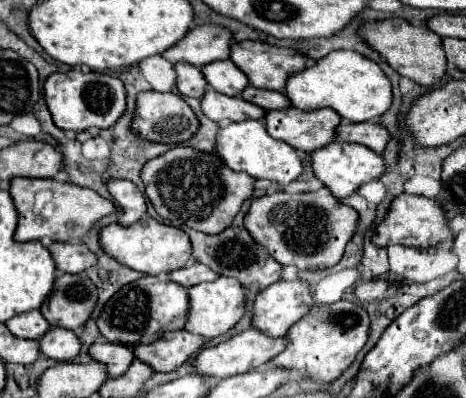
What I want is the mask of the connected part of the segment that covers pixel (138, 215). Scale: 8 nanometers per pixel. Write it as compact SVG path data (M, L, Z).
M110 180L108 190L120 208L120 226L132 226L146 216L146 198L130 180Z

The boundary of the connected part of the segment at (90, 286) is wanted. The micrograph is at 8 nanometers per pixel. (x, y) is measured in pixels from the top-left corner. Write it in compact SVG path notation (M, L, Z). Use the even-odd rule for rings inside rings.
M60 274L54 282L54 294L50 294L50 298L42 304L40 312L52 326L76 330L88 322L96 302L98 302L98 288L90 278L86 278L86 274Z

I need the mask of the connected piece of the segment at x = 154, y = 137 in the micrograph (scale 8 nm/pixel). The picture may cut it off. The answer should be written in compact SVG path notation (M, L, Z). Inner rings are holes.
M148 92L140 94L136 118L134 118L136 132L142 138L148 138L150 142L164 142L164 144L180 144L190 140L198 130L198 118L192 112L192 108L184 102L178 94L162 94L162 92Z

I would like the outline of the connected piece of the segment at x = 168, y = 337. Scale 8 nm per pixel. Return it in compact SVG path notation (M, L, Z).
M178 330L164 334L152 344L140 344L134 348L134 356L148 362L156 372L172 372L180 368L194 352L204 348L206 338L190 334L188 330Z

